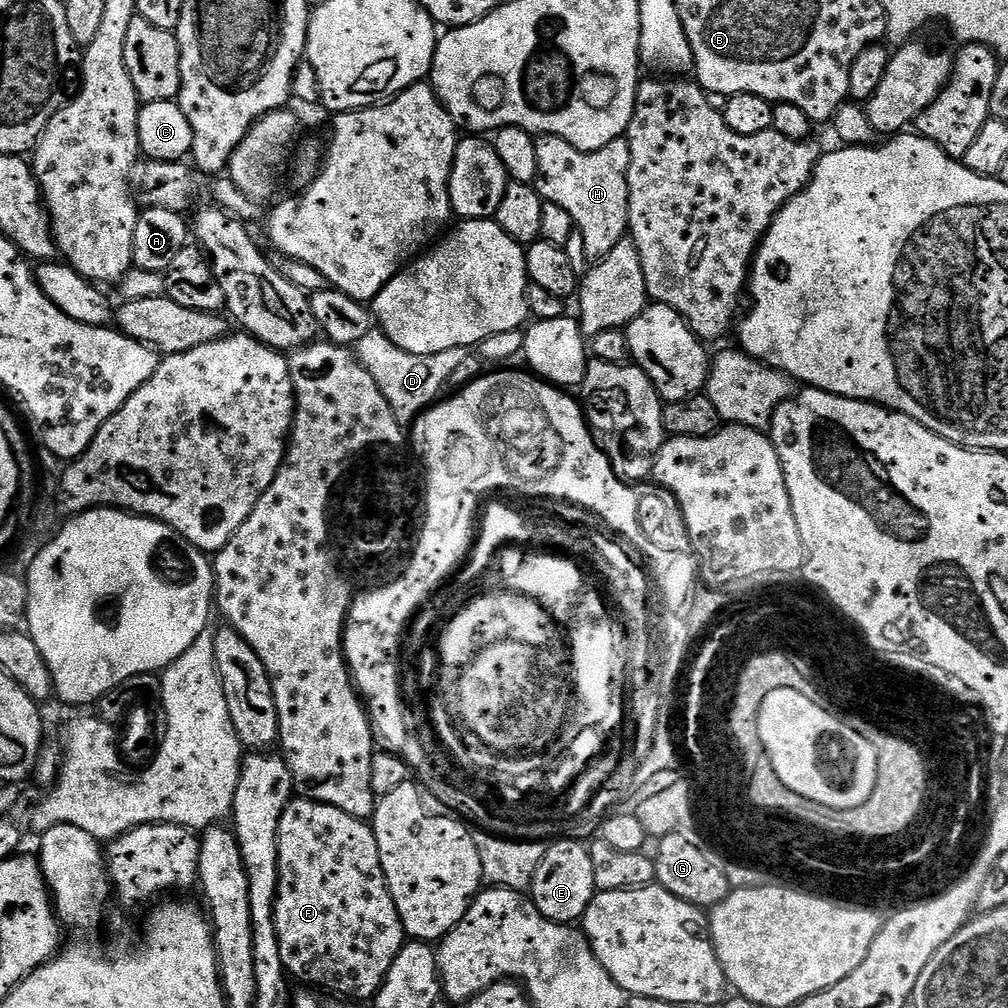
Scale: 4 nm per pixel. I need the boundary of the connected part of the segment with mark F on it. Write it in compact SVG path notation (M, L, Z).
M294 798L286 806L278 826L278 866L280 877L274 926L285 973L291 979L293 976L301 980L304 983L301 985L325 988L328 991L325 993L337 997L371 1001L406 943L406 933L398 906L394 906L394 898L388 889L382 858L378 854L378 838L371 823L354 818L354 814L346 814L346 810L338 810L338 806Z

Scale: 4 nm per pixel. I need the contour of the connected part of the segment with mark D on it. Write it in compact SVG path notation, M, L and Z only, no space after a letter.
M379 330L366 334L366 338L362 338L362 342L354 346L354 351L356 359L370 374L370 378L378 382L378 390L382 390L396 421L405 426L411 425L421 412L437 403L441 395L439 392L443 390L444 384L446 388L451 381L454 369L462 366L462 362L466 362L466 358L470 355L467 348L442 350L438 354L425 356L410 354L394 342L390 342L388 335Z

